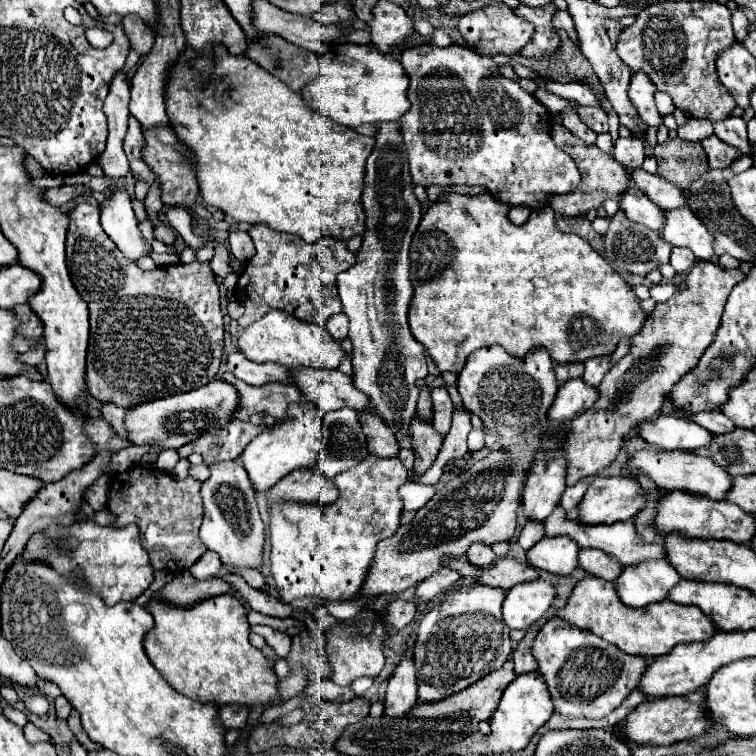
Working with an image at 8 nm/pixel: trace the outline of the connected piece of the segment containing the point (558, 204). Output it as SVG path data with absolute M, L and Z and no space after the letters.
M553 123L551 125L551 137L553 141L557 143L557 147L561 147L579 167L581 171L581 183L579 187L575 187L573 191L565 193L565 195L553 195L553 199L549 201L551 209L557 213L557 215L563 215L563 217L577 217L577 215L585 215L587 211L591 209L597 209L601 207L601 203L605 199L619 199L627 189L629 185L629 175L627 175L627 169L623 165L619 165L611 153L603 153L601 149L597 149L595 145L589 147L587 143L581 143L581 139L577 139L571 131L567 131L565 127Z

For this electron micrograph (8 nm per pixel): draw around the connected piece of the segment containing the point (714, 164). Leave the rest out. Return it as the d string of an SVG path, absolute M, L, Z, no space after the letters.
M715 135L701 139L701 145L703 145L703 149L705 149L707 163L709 163L711 169L729 169L731 161L735 161L735 159L741 155L735 147L723 143L723 141L721 141L719 137L715 137Z

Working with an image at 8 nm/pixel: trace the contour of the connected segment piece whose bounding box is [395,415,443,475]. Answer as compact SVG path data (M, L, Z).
M419 415L409 429L397 429L395 437L399 447L409 447L415 451L415 465L411 469L413 475L423 475L433 465L443 445L443 435L439 435L435 427L431 423L425 423Z

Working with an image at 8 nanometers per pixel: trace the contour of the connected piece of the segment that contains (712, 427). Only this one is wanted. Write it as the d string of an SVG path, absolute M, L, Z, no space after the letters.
M701 411L701 413L691 413L687 415L689 421L705 427L707 431L711 431L713 435L723 435L723 433L731 433L733 431L733 423L731 419L727 419L725 415L721 415L719 411Z

